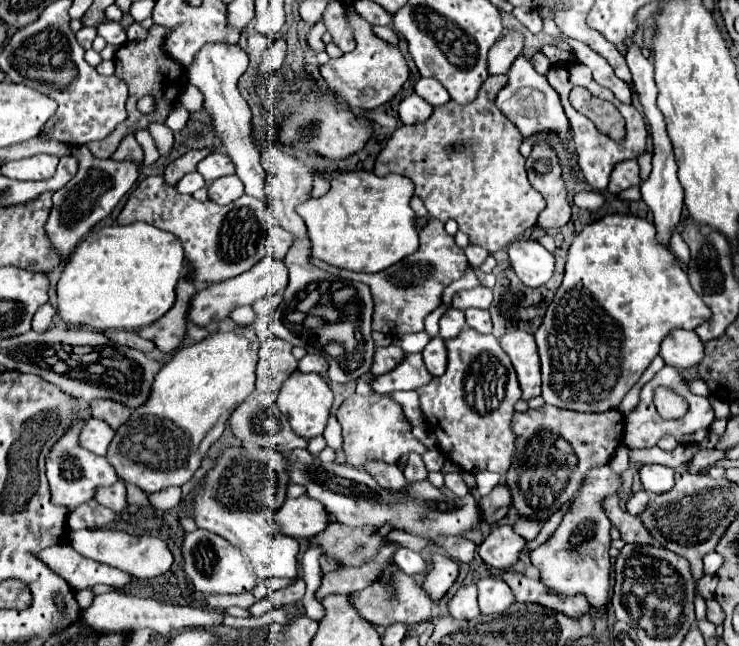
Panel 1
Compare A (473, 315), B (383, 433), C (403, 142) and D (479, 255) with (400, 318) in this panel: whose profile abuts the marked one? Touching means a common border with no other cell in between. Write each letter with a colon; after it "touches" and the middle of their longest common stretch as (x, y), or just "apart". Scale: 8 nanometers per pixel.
A: apart
B: apart
C: touches (436, 219)
D: touches (465, 255)

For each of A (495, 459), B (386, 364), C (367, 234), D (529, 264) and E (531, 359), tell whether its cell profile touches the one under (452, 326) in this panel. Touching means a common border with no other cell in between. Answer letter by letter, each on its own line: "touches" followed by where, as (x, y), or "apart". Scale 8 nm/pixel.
A: touches (457, 334)
B: apart
C: apart
D: apart
E: apart

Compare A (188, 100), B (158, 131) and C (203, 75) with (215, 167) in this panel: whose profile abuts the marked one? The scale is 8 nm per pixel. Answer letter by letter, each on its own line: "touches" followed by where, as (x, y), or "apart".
A: apart
B: apart
C: touches (231, 159)

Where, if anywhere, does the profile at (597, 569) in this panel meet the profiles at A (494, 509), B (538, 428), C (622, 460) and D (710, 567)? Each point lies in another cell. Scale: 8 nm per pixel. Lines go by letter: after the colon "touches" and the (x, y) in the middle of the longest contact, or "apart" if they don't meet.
A: apart
B: touches (584, 477)
C: touches (612, 470)
D: apart

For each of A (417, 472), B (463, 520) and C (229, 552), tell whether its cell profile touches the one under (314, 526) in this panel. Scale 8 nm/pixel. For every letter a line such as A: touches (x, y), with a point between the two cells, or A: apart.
A: apart
B: touches (319, 503)
C: apart

